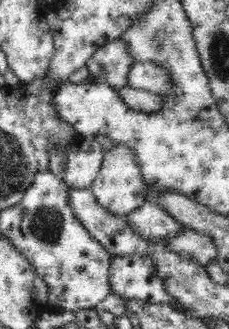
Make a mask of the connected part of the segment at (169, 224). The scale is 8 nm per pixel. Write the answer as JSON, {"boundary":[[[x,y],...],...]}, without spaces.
{"boundary":[[[149,201],[129,213],[126,217],[127,224],[132,231],[139,233],[142,239],[169,238],[172,234],[186,228],[178,223],[162,207]]]}

